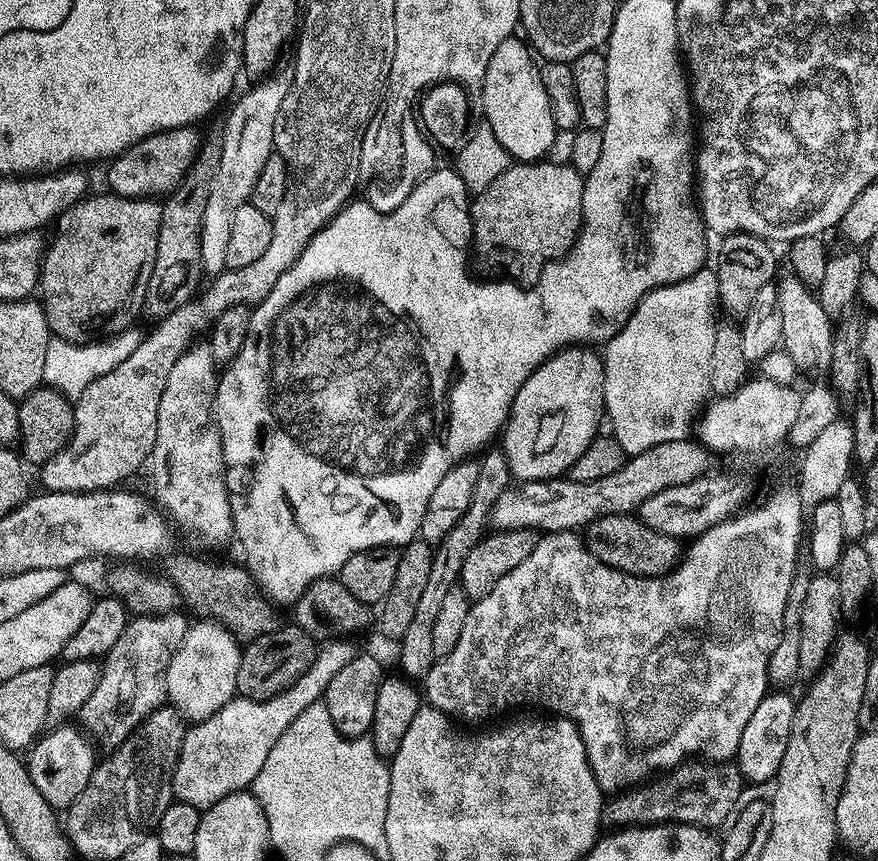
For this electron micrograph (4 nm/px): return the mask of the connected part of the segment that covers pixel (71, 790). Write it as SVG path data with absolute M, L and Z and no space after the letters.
M56 726L45 731L26 756L28 773L34 786L38 786L38 794L42 794L50 807L57 810L67 810L78 794L86 790L86 782L90 782L98 763L98 756L92 753L93 745L89 737L79 727L72 727Z

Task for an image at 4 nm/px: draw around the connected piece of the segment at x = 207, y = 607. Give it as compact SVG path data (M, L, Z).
M176 552L165 562L162 572L178 590L183 607L189 608L187 611L193 617L213 620L235 636L237 641L247 642L262 638L262 634L270 634L281 627L282 620L276 617L276 610L261 595L260 587L247 567L237 564L211 564L208 560Z

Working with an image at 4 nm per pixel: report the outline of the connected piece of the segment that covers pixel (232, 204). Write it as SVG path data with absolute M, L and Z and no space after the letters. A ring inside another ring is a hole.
M287 75L275 76L253 83L256 85L229 110L224 120L224 136L220 140L222 162L218 162L218 174L214 174L214 186L210 186L210 198L206 198L206 218L202 224L204 268L213 268L216 274L225 271L226 245L234 227L234 214L238 206L251 201L254 182L258 182L258 174L274 150L274 122L290 83Z

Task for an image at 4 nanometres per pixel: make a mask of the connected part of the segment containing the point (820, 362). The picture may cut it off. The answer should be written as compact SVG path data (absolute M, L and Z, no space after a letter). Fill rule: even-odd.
M785 276L785 280L779 281L776 289L782 314L782 351L796 363L797 373L827 377L832 370L830 350L834 331L833 317L828 316L826 310L822 310L813 289L804 285L797 276Z

